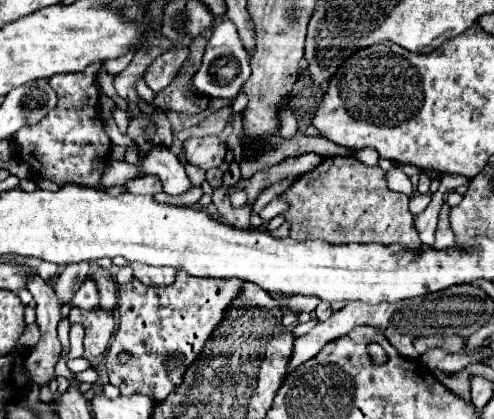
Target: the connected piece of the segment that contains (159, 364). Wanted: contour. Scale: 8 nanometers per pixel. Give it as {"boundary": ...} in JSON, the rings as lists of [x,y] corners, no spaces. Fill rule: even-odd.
{"boundary":[[[177,272],[177,280],[171,286],[145,286],[137,278],[133,278],[129,284],[119,288],[119,330],[111,340],[111,348],[105,356],[107,362],[107,374],[111,378],[111,384],[121,390],[121,394],[145,394],[157,402],[165,400],[181,382],[183,374],[189,368],[189,364],[201,354],[203,344],[209,340],[209,334],[215,330],[215,326],[221,322],[229,302],[237,298],[241,292],[241,280],[239,278],[193,278],[185,272]],[[129,352],[129,362],[119,362],[117,354]]]}

